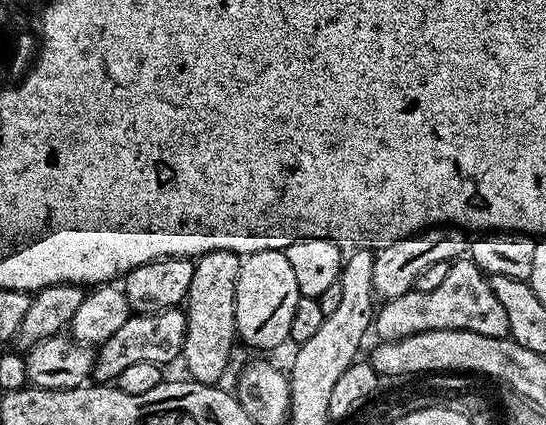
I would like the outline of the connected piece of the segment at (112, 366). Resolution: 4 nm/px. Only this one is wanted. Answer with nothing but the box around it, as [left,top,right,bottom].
[93,306,187,385]

